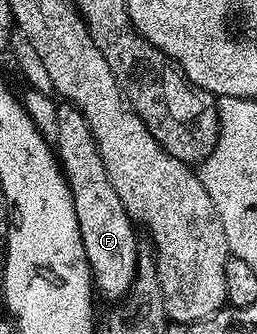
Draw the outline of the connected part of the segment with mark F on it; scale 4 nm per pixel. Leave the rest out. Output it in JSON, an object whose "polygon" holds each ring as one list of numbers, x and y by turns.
{"polygon":[[70,104,59,106,57,140,53,146,63,174,71,186,77,228,81,228,81,240,85,244,85,256,91,269,94,289,100,299,108,298,108,303,118,303,126,298,135,273,139,271,139,255,135,246,136,227,121,204,121,196,117,196,113,184,109,184,109,176,105,172,105,164,101,160,93,132,77,107]]}

